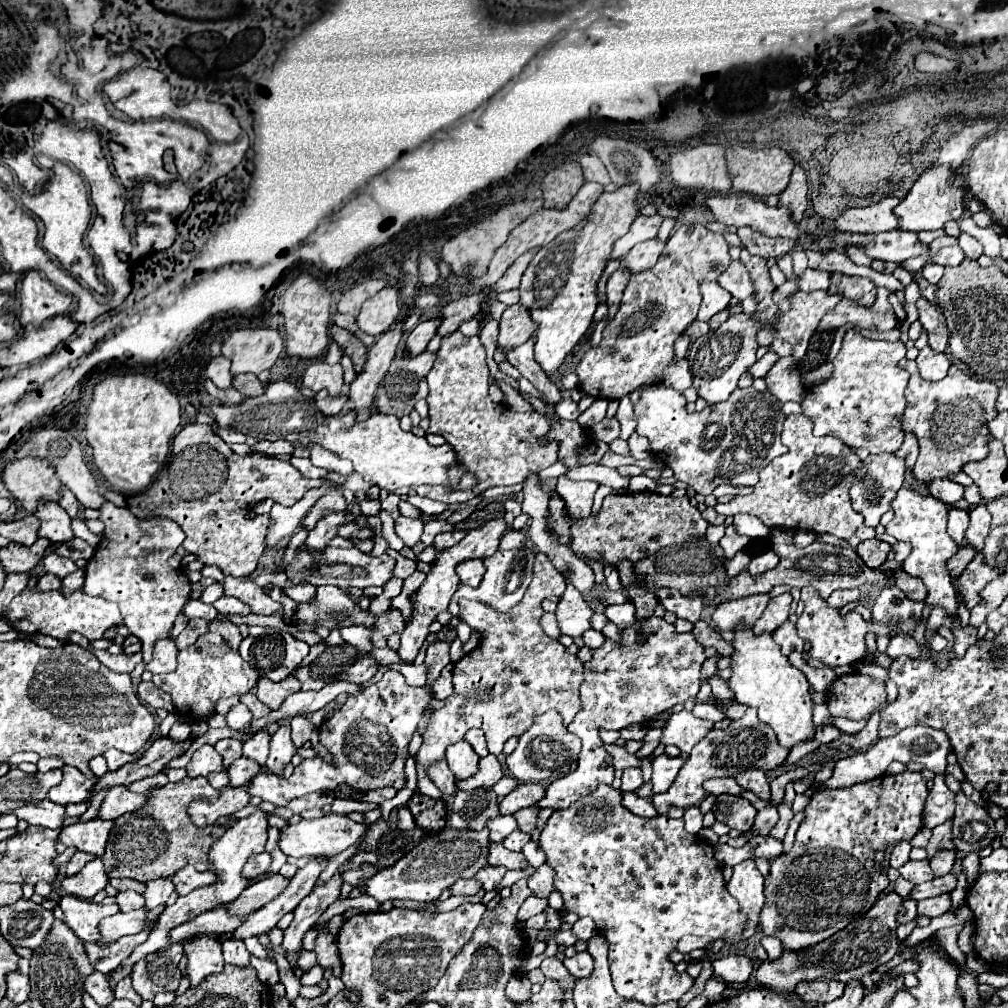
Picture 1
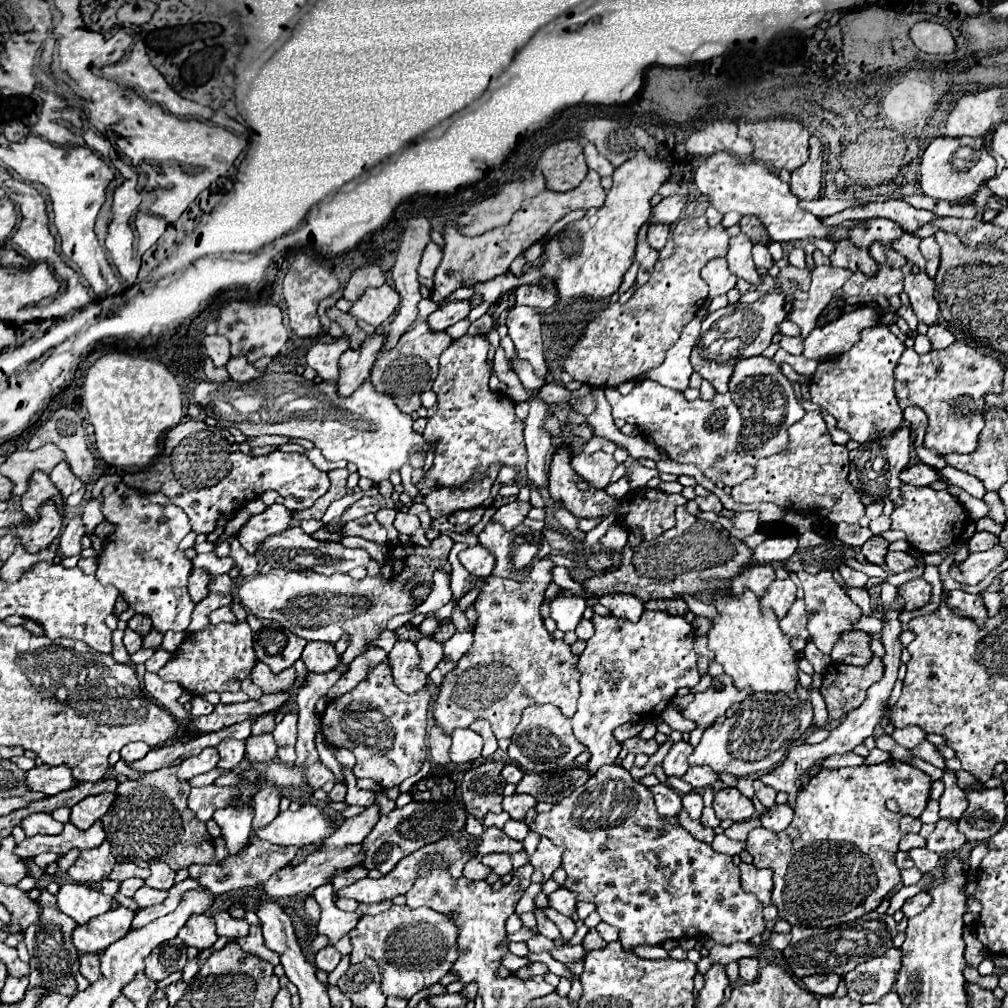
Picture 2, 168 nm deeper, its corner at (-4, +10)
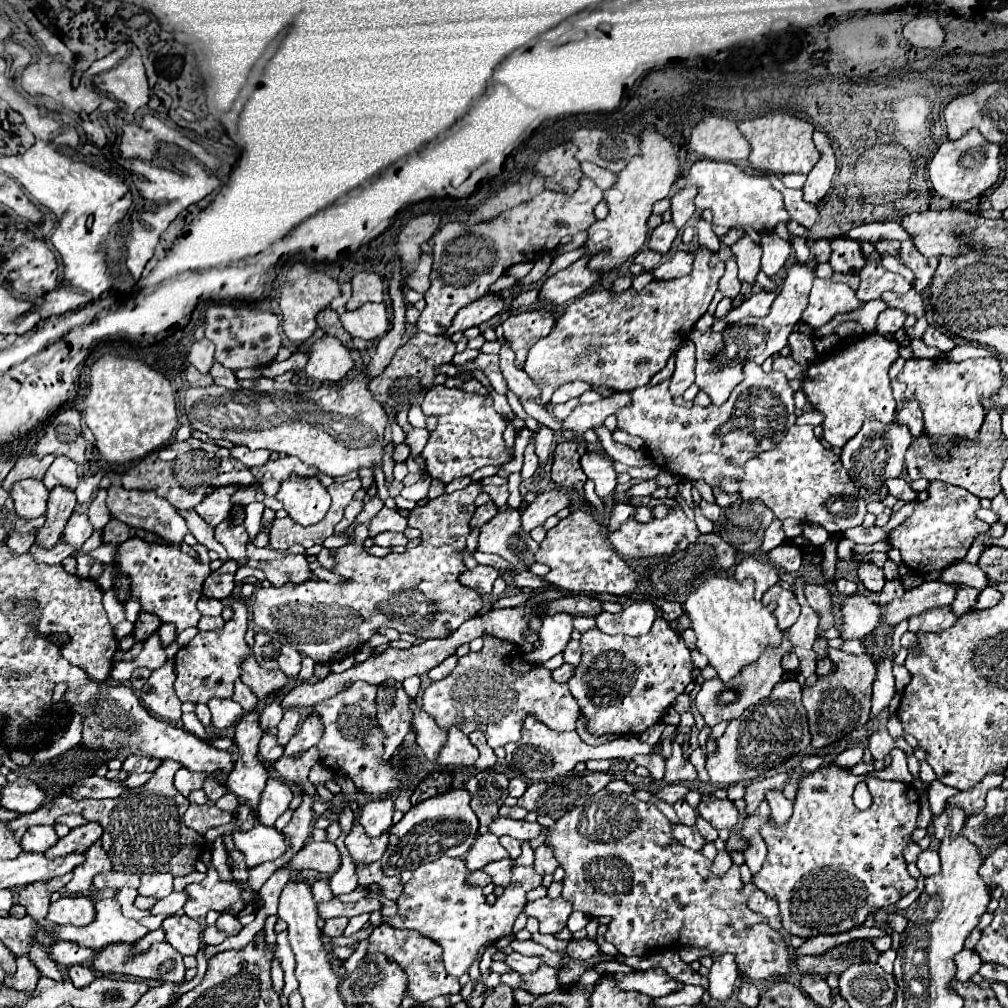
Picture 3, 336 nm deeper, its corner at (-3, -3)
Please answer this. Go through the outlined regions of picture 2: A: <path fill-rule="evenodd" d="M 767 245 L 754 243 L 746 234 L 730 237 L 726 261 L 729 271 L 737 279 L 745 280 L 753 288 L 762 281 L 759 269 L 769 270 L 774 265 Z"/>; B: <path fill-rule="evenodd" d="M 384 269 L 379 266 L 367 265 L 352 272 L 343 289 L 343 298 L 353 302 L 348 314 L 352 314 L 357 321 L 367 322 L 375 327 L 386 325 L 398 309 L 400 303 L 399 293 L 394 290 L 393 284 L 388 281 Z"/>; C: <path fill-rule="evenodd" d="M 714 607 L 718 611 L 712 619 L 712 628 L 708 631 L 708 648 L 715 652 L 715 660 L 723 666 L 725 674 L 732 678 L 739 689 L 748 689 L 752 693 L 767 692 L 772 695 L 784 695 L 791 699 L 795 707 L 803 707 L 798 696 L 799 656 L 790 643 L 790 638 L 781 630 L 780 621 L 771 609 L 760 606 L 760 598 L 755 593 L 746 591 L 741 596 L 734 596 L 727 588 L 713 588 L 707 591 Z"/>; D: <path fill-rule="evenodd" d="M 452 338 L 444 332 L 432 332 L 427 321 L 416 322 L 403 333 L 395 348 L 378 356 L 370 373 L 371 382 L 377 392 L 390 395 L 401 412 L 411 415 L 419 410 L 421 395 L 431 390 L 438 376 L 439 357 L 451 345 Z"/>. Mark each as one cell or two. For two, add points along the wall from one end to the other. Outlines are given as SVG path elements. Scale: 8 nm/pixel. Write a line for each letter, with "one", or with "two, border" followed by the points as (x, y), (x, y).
A: two, border (754, 243), (751, 246), (751, 257), (758, 269)
B: two, border (387, 282), (369, 287), (354, 303)
C: one
D: one

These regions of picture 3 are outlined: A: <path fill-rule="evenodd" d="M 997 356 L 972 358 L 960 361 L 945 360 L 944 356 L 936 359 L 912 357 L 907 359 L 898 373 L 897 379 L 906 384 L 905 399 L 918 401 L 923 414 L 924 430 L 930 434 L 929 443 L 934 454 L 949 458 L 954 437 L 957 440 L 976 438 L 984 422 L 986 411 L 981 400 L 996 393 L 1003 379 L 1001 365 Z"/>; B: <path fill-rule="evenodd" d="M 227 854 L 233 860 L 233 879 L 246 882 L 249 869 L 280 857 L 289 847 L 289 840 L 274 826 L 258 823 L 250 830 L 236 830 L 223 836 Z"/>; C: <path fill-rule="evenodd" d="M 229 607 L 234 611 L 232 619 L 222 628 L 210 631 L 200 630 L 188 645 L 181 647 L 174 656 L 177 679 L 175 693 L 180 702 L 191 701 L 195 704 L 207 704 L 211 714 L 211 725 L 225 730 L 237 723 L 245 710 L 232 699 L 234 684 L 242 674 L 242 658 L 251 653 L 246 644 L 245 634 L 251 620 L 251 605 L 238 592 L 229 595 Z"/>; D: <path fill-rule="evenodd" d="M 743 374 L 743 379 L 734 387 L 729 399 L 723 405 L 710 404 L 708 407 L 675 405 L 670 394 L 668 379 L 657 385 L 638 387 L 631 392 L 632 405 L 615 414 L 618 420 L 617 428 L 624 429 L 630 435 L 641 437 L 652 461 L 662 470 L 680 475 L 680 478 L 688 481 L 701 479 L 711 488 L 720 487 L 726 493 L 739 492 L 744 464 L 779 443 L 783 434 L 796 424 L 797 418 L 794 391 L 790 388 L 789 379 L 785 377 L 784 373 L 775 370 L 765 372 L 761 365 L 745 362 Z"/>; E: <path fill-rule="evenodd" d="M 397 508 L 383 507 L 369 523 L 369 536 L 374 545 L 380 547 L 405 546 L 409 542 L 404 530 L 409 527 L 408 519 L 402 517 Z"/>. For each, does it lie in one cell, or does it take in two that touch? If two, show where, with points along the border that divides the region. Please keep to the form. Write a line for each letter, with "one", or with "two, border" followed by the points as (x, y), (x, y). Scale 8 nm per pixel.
A: one
B: two, border (231, 834), (230, 842), (242, 856), (242, 861), (248, 869)
C: two, border (231, 698), (213, 696), (207, 703)
D: one
E: two, border (402, 532), (383, 531), (371, 537)

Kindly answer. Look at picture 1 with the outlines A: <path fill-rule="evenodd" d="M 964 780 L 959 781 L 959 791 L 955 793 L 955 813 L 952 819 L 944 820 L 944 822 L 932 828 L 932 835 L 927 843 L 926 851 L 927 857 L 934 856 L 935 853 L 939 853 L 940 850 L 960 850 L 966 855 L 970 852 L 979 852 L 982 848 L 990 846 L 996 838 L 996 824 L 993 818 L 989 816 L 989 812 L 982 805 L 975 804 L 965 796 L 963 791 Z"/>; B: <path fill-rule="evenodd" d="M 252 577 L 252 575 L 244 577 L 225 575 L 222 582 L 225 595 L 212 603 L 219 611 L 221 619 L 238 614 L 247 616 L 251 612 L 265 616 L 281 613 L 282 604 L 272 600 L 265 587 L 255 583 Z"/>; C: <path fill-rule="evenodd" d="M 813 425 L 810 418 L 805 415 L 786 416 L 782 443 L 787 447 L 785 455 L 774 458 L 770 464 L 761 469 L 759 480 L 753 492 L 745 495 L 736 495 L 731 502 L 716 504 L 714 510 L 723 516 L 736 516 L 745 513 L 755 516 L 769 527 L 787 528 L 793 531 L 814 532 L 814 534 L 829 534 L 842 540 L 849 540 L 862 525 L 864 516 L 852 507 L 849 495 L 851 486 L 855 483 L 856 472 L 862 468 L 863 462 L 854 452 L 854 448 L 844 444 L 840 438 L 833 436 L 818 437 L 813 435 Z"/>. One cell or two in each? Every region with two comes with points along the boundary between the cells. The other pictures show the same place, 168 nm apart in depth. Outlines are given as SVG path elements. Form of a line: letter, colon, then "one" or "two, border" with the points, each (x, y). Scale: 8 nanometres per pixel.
A: two, border (952, 819), (951, 836), (956, 849)
B: two, border (225, 595), (240, 599), (253, 611)
C: one

